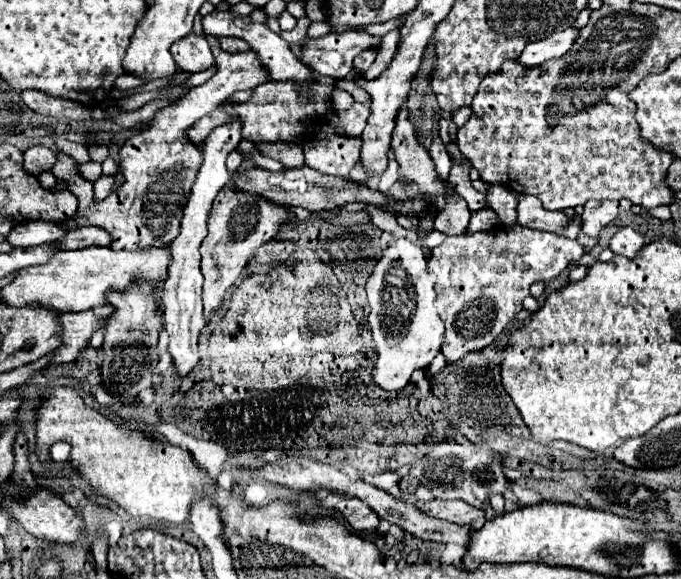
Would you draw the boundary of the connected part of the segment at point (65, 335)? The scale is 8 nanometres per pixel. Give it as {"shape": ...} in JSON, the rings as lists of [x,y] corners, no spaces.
{"shape":[[[80,311],[80,313],[62,313],[62,339],[64,343],[54,351],[52,365],[72,363],[76,361],[88,347],[92,333],[102,327],[102,317],[94,311]]]}

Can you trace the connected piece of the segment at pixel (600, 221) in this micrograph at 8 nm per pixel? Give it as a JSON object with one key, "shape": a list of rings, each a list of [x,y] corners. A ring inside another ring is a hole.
{"shape":[[[588,201],[580,215],[582,219],[580,231],[596,239],[600,231],[616,219],[616,215],[618,215],[618,201]]]}

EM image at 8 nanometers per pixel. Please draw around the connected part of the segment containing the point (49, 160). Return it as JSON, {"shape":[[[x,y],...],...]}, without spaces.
{"shape":[[[34,145],[24,151],[24,165],[26,165],[26,171],[32,175],[38,175],[42,171],[50,171],[54,161],[56,161],[54,151],[44,145]]]}

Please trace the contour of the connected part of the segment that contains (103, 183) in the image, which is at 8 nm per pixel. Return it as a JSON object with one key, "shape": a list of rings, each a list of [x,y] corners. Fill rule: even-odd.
{"shape":[[[101,175],[94,183],[94,201],[105,199],[112,192],[115,185],[115,178]]]}

